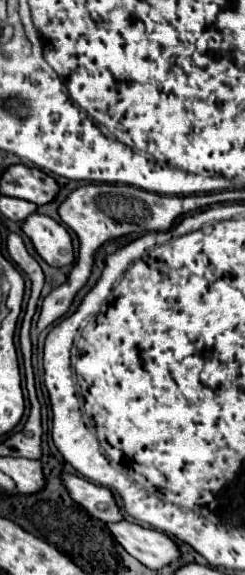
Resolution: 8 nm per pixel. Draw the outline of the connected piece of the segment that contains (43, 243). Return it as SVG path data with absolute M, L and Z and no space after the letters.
M31 213L23 223L21 223L23 233L31 239L35 251L43 261L47 261L53 267L63 267L71 265L75 255L73 255L73 245L67 229L53 221L47 215Z

